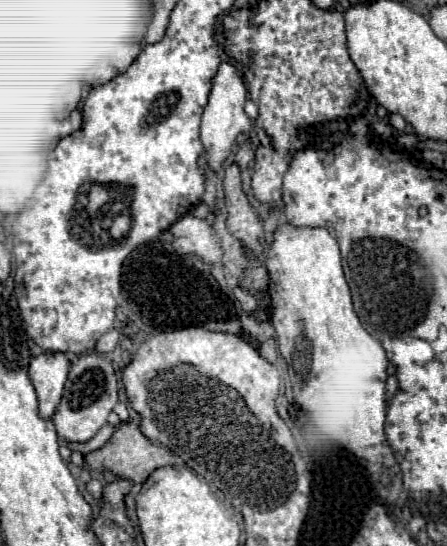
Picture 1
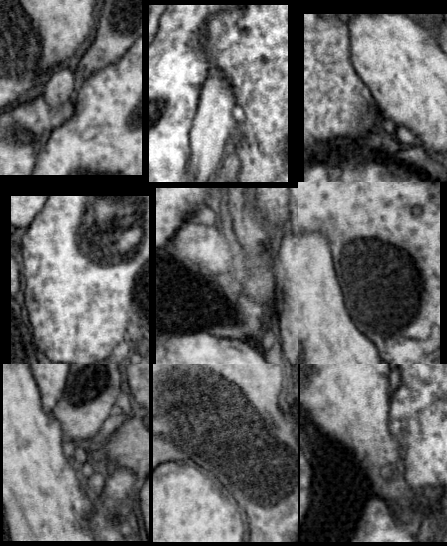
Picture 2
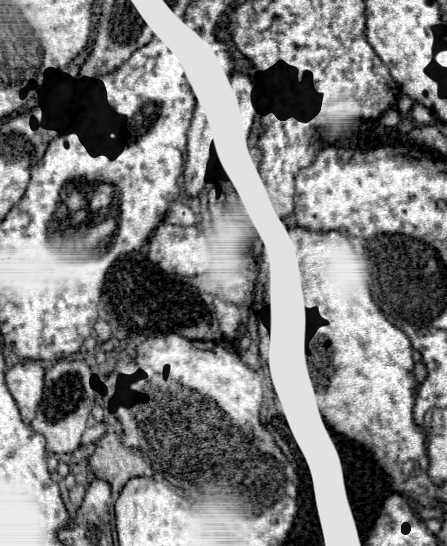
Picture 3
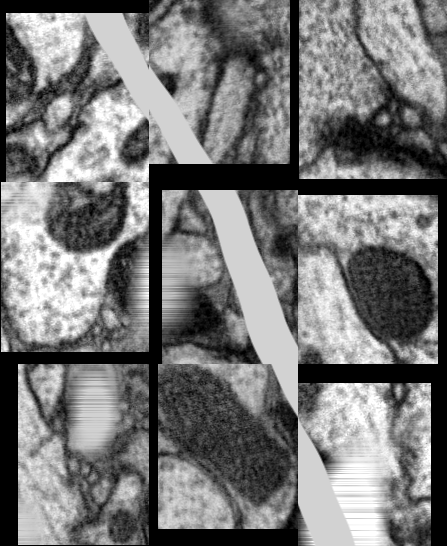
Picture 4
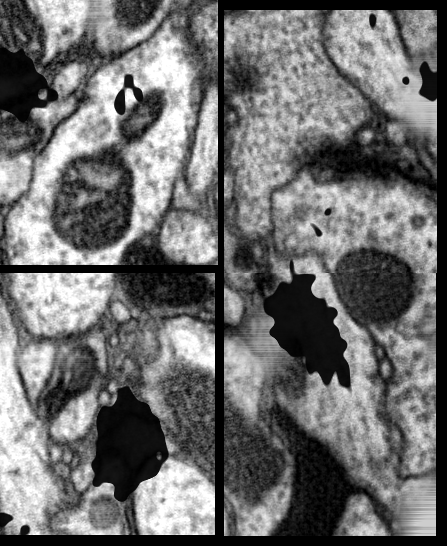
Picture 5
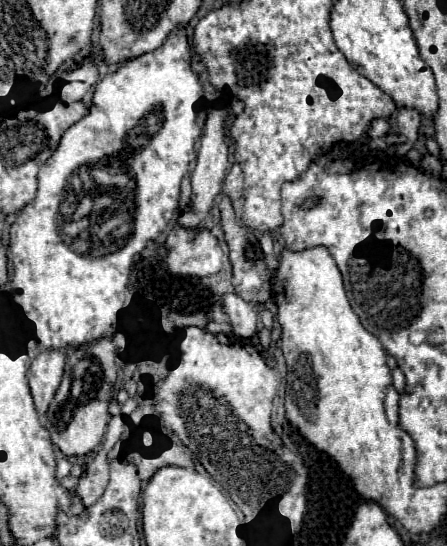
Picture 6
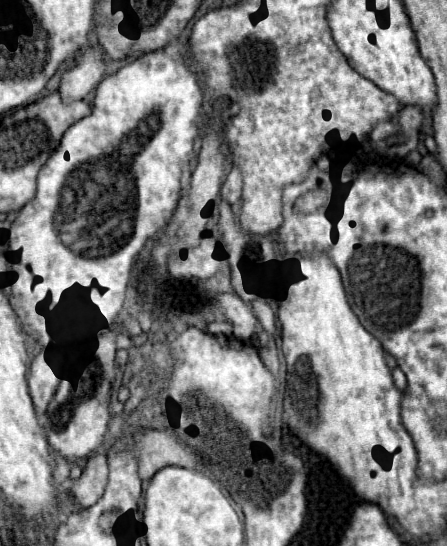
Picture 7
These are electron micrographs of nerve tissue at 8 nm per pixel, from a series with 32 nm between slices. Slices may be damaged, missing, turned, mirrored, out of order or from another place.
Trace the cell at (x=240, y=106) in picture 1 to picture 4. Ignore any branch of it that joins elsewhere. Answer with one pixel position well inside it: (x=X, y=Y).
(x=235, y=91)

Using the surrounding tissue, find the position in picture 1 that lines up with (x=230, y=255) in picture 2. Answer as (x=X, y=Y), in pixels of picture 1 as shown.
(x=224, y=249)

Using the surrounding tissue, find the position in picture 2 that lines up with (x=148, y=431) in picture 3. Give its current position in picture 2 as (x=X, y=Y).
(x=179, y=416)

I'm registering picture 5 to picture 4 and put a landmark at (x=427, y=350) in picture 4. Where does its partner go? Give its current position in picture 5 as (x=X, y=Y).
(x=406, y=335)

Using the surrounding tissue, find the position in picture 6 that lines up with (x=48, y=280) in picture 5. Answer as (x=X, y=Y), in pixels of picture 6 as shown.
(x=57, y=291)

